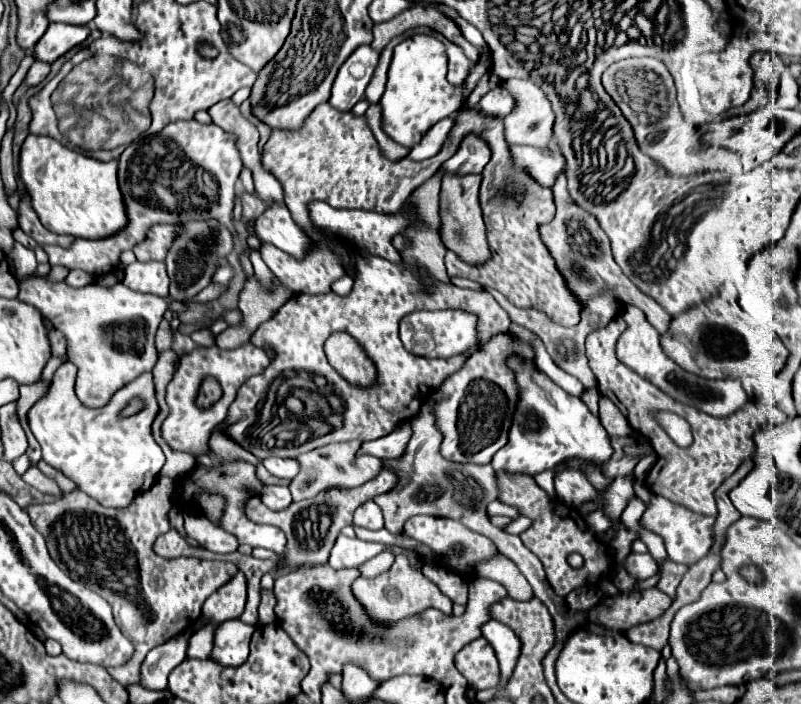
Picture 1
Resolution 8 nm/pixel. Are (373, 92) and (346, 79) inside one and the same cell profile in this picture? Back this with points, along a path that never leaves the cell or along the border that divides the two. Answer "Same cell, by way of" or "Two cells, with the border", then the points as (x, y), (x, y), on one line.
Two cells, with the border (364, 98), (365, 90), (369, 82), (371, 81), (371, 78), (373, 77), (375, 68), (377, 67), (380, 53)

